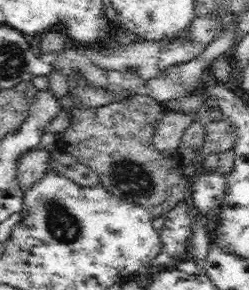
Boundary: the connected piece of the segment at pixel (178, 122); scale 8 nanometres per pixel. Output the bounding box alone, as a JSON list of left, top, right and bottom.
[152,110,199,156]

